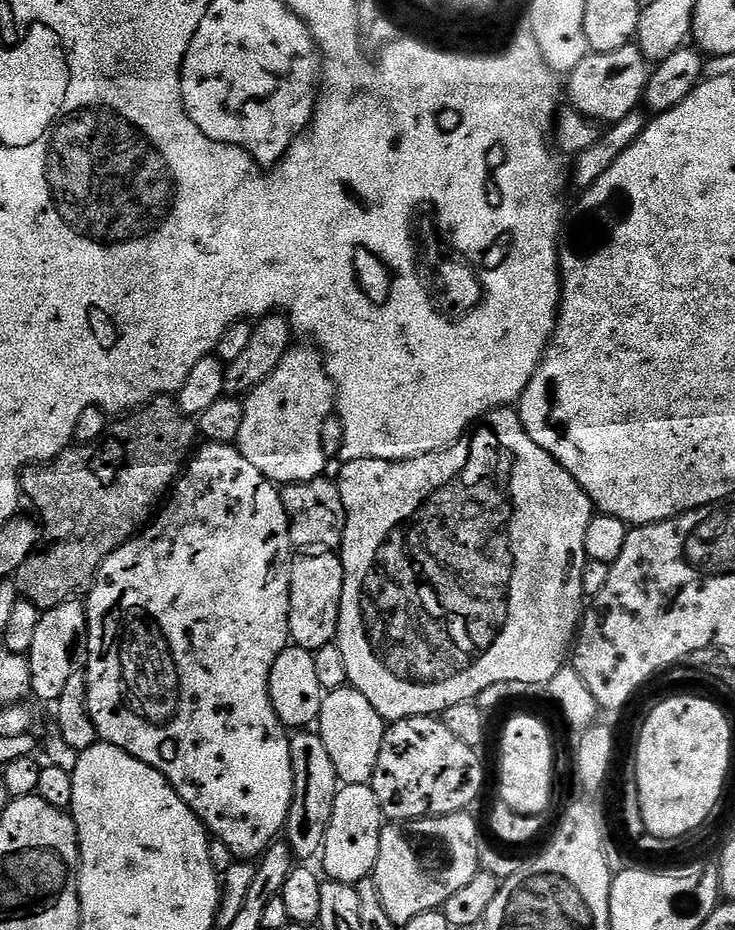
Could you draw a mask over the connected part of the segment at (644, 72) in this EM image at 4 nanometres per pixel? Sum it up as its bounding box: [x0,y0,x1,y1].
[566,43,650,126]

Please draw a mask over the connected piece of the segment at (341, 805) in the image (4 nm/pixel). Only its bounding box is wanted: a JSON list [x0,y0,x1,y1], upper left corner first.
[322,784,386,886]

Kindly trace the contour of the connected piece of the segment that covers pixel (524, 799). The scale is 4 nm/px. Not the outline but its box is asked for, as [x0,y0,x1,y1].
[498,716,552,817]

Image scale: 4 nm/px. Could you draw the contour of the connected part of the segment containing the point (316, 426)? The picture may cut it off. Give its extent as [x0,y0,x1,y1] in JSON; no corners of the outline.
[238,347,336,486]

